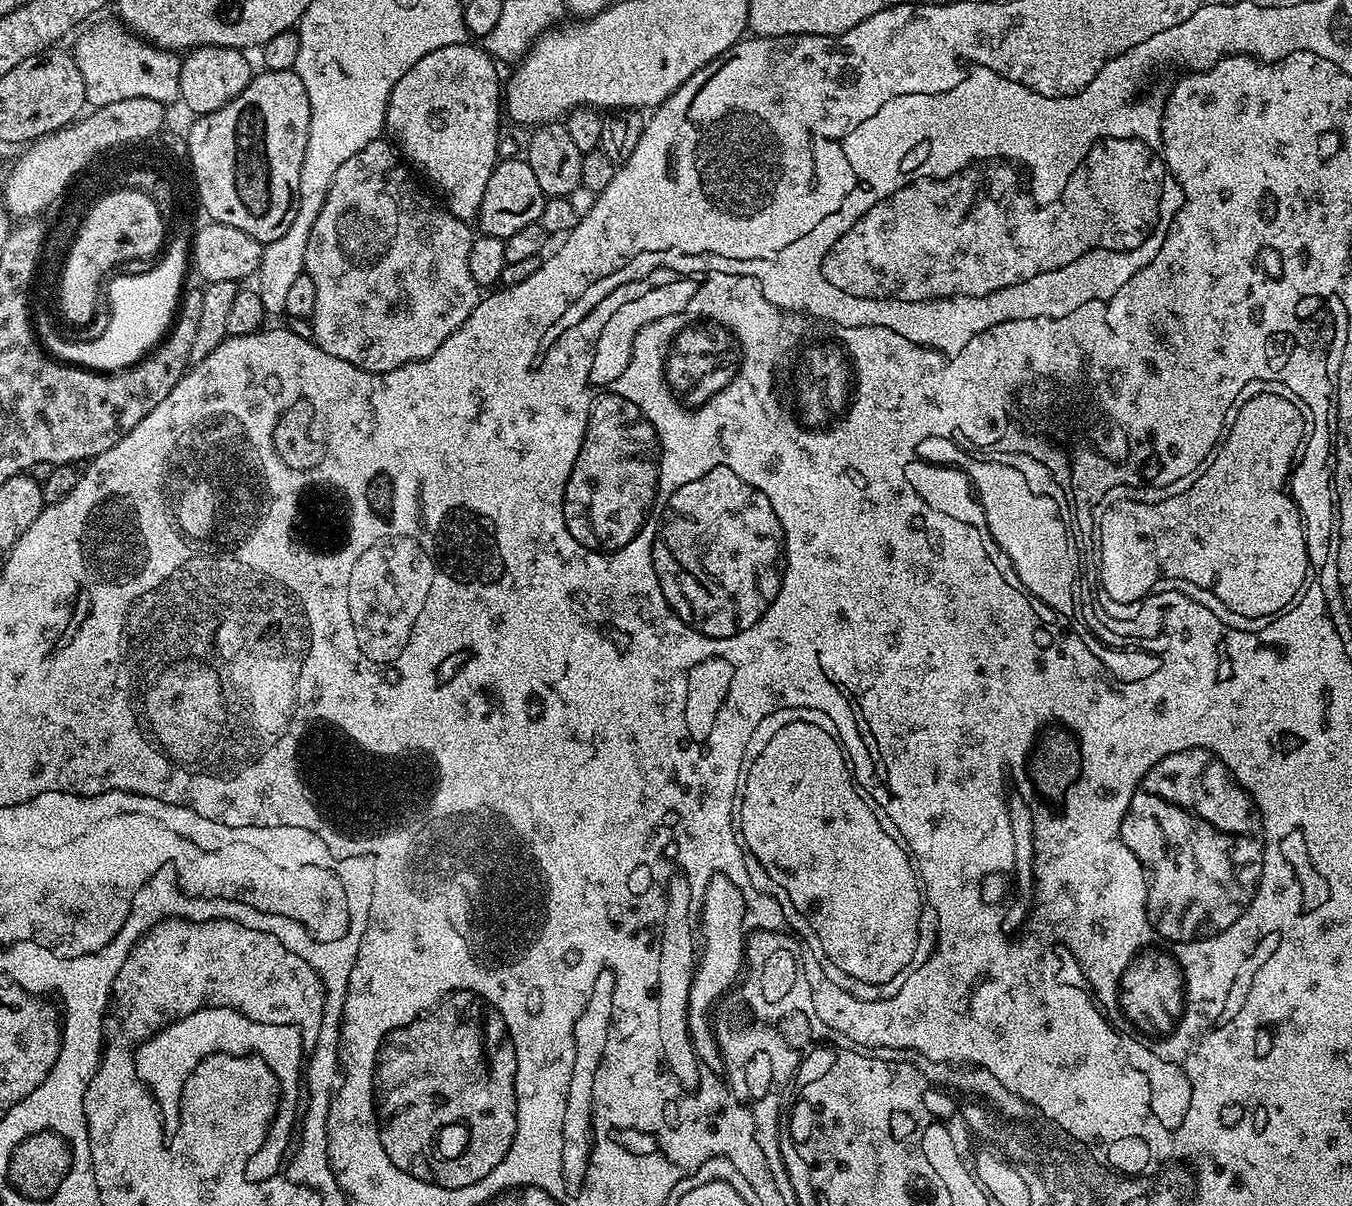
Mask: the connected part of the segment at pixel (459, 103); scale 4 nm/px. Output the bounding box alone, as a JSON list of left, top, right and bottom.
[385,42,502,221]

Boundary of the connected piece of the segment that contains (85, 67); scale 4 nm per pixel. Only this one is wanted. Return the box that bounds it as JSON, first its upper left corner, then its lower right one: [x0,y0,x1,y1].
[74,23,181,109]

